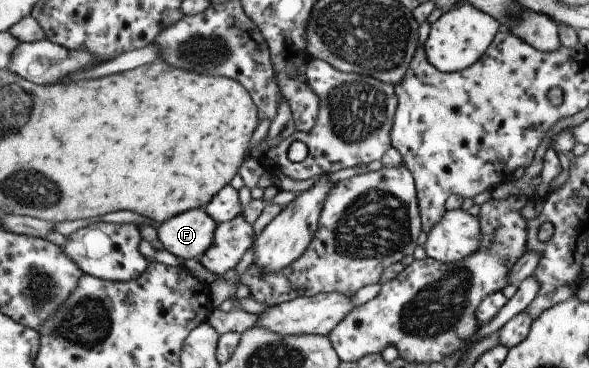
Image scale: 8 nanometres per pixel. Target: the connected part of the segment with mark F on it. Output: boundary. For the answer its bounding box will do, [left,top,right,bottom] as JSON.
[156,209,216,260]

